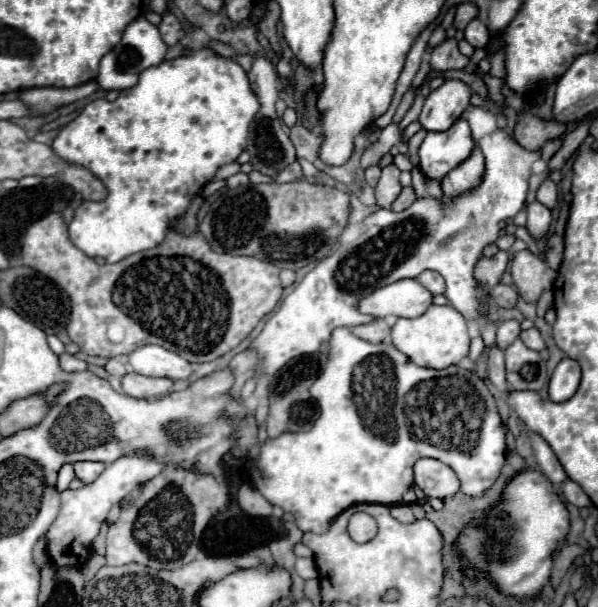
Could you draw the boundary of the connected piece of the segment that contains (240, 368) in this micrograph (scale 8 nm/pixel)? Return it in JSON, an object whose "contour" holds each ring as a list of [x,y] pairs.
{"contour":[[[251,350],[237,354],[229,362],[229,368],[231,368],[233,376],[235,376],[235,384],[231,388],[231,396],[237,398],[237,400],[239,400],[239,390],[245,384],[245,378],[249,378],[249,374],[253,374],[253,362],[257,362],[257,358],[253,358],[253,352]]]}

